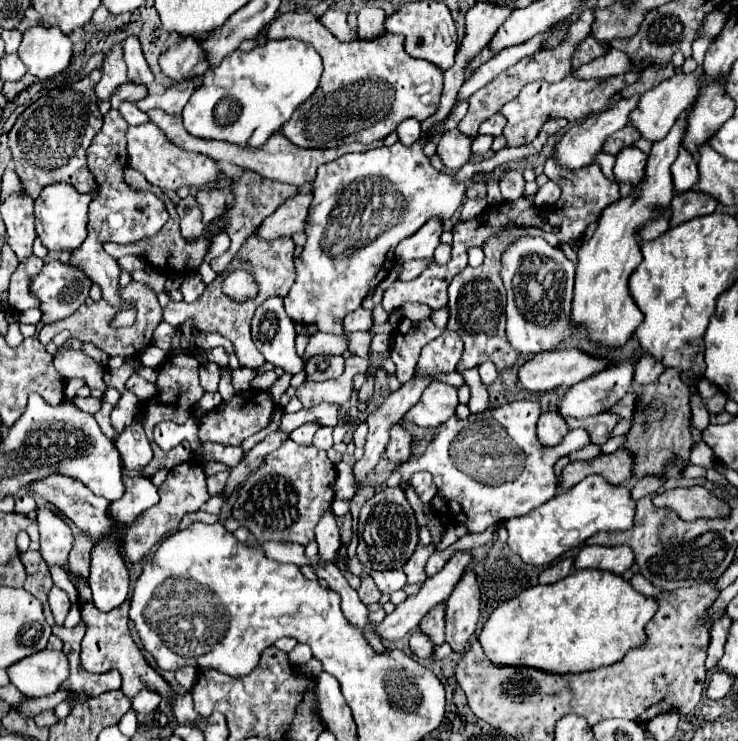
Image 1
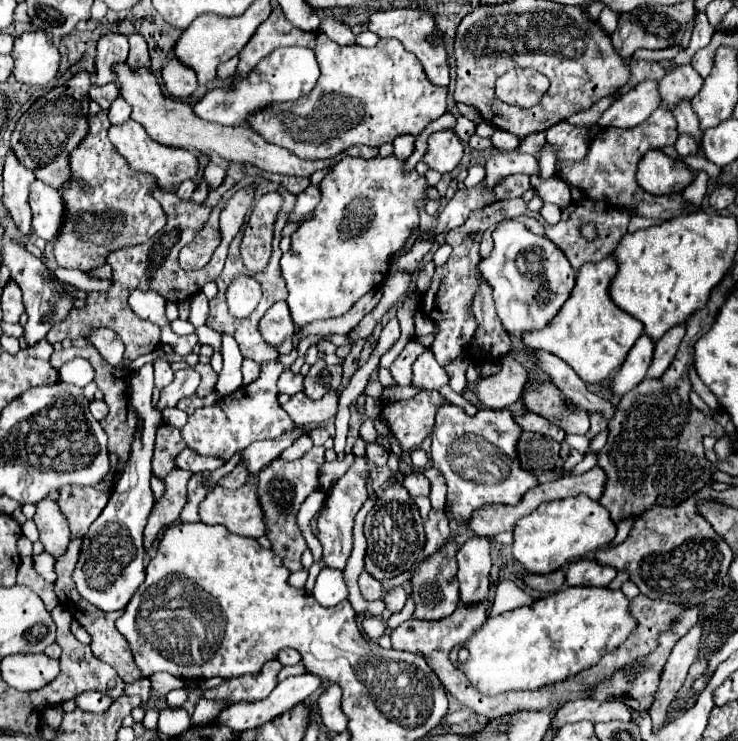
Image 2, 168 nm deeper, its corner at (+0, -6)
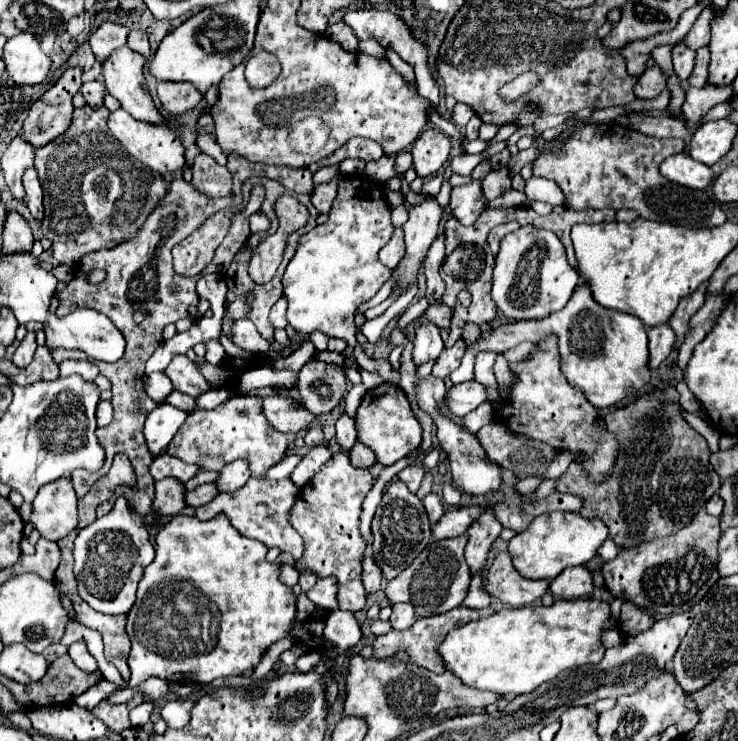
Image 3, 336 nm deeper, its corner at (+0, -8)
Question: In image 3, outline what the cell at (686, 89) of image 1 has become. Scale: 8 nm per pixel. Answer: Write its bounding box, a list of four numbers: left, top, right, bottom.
[673,44,695,82]

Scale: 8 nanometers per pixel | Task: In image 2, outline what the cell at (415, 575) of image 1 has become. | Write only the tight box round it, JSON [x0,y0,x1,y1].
[423,510,449,556]

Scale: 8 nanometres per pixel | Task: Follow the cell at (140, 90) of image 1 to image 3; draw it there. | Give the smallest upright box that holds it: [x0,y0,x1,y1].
[81,82,107,108]

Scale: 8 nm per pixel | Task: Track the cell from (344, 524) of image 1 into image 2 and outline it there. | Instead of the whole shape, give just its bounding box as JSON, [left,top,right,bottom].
[259,446,325,572]

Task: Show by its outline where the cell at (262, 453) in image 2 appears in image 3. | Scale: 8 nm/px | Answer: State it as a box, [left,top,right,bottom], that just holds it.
[215,460,251,492]

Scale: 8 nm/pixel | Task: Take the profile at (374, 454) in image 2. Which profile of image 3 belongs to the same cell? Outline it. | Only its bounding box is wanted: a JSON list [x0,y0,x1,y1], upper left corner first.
[349,442,377,468]

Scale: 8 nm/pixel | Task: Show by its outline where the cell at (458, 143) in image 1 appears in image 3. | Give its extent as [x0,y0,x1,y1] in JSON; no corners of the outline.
[413,128,451,178]

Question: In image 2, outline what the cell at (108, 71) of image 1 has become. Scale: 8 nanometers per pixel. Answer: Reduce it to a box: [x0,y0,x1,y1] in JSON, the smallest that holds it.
[95,32,127,86]

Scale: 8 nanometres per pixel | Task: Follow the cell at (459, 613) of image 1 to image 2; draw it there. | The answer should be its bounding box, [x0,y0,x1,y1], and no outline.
[457,536,491,604]

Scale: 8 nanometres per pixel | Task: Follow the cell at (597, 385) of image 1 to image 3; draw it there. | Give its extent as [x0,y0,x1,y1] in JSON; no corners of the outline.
[647,324,673,368]

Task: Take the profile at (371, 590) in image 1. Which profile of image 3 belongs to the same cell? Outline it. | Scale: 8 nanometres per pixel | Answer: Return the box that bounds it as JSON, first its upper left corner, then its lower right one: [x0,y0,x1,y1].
[363,554,381,594]

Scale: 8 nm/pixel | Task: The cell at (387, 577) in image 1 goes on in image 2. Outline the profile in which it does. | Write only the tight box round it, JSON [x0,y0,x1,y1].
[385,586,407,612]

